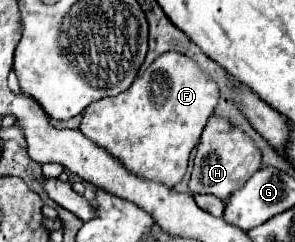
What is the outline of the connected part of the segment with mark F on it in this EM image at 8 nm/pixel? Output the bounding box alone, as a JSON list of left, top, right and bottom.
[79,52,219,188]

